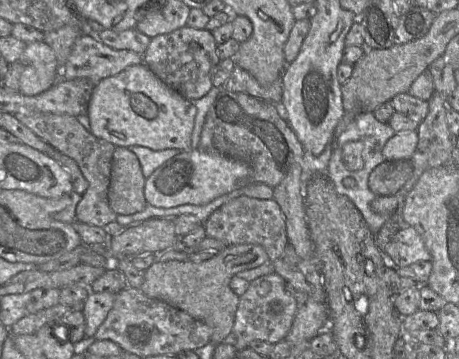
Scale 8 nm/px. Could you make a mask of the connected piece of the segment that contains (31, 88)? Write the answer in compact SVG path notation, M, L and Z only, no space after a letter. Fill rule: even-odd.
M44 41L26 44L20 62L19 87L24 95L38 95L60 78L55 52Z

